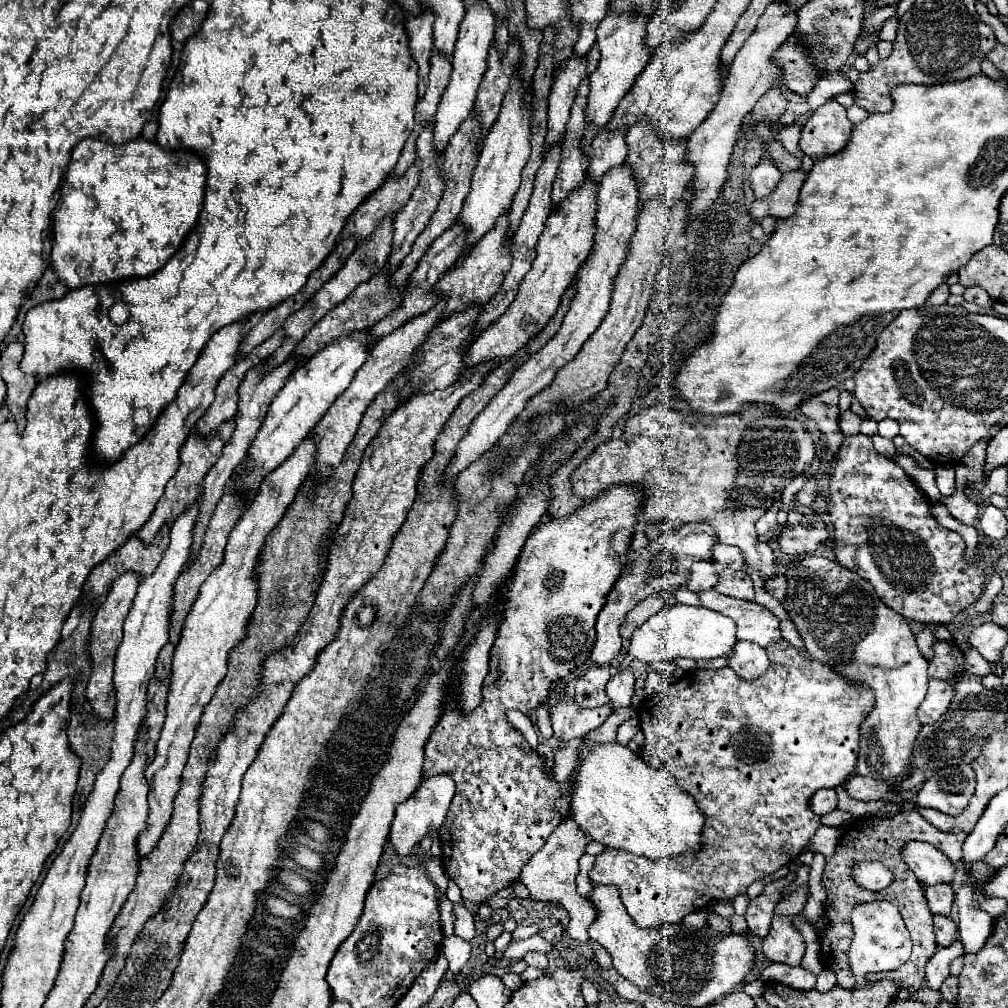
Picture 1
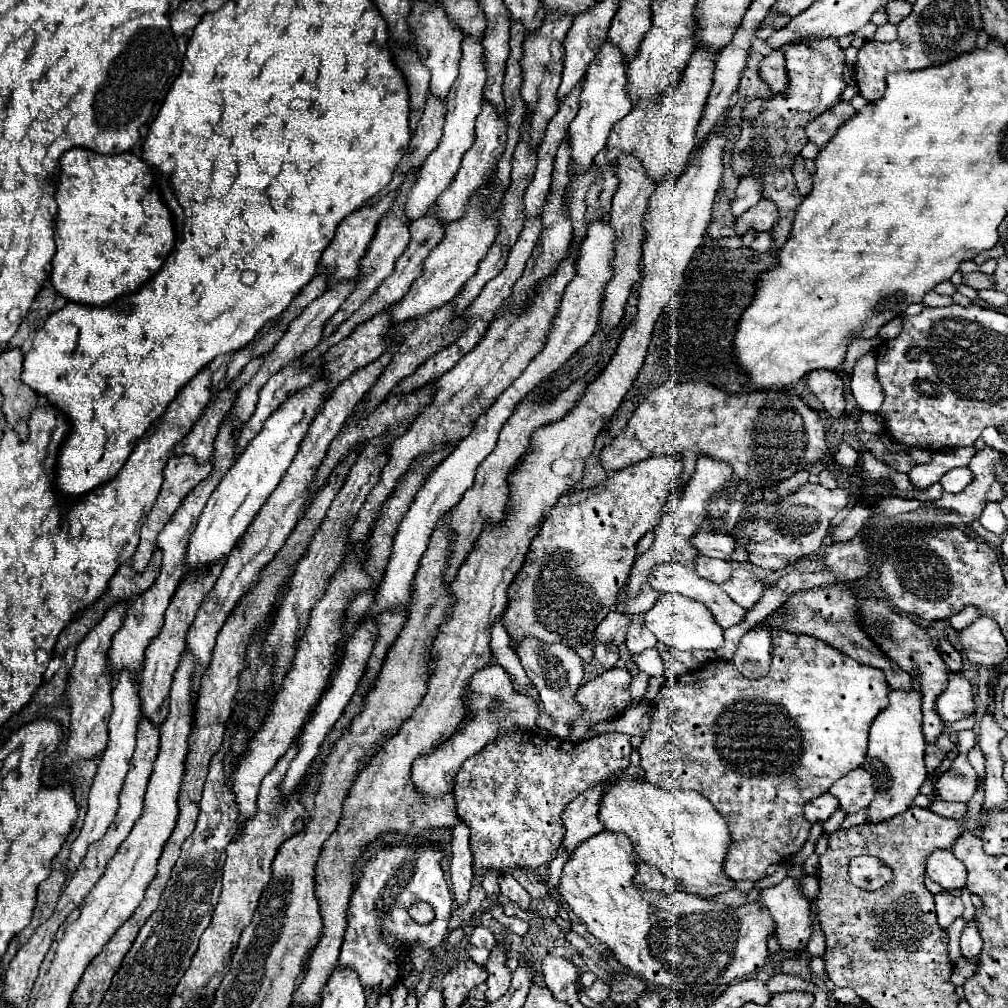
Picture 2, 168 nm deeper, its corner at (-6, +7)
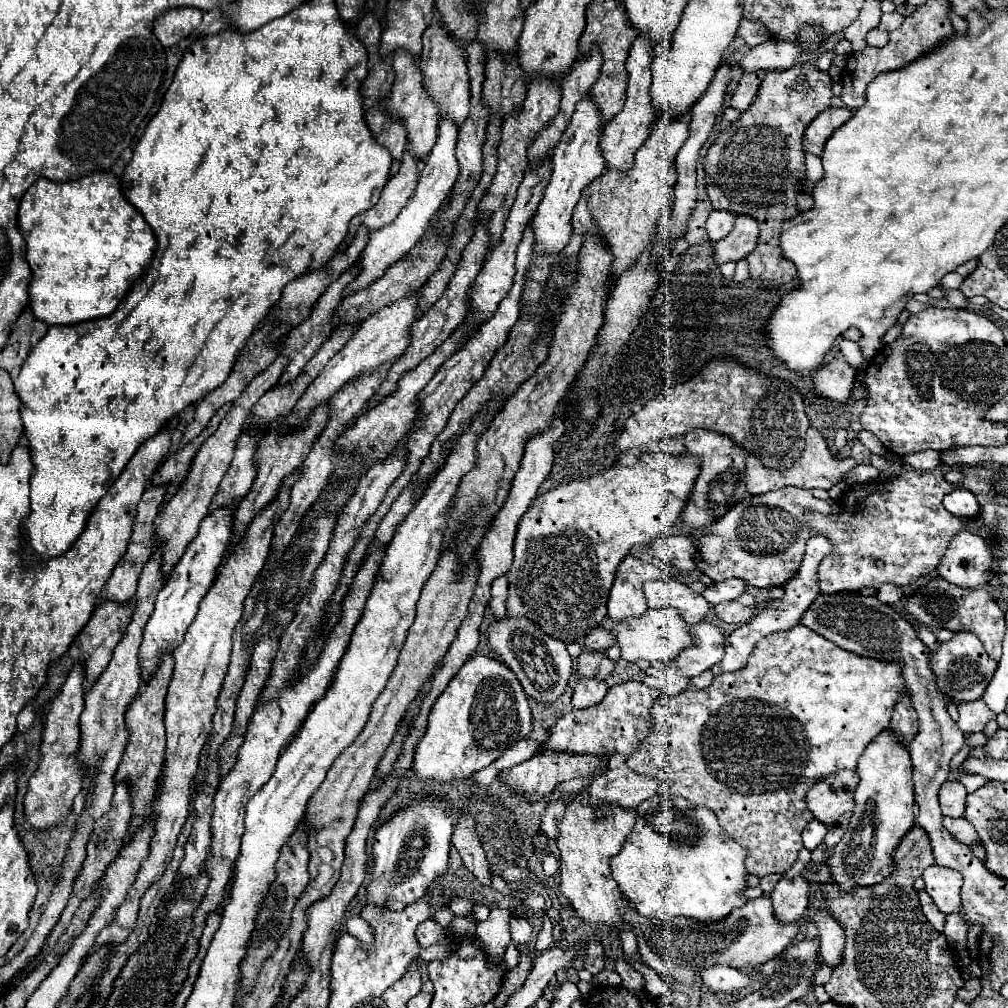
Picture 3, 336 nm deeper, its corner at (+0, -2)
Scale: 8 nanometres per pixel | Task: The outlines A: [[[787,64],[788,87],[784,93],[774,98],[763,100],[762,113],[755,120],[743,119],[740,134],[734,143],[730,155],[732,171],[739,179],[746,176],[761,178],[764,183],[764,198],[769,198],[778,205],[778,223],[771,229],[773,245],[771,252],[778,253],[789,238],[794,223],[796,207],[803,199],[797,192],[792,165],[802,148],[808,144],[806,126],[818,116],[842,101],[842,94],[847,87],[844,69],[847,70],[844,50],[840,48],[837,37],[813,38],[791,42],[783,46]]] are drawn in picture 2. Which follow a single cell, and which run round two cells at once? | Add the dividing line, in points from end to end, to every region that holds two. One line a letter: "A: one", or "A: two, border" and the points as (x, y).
A: one

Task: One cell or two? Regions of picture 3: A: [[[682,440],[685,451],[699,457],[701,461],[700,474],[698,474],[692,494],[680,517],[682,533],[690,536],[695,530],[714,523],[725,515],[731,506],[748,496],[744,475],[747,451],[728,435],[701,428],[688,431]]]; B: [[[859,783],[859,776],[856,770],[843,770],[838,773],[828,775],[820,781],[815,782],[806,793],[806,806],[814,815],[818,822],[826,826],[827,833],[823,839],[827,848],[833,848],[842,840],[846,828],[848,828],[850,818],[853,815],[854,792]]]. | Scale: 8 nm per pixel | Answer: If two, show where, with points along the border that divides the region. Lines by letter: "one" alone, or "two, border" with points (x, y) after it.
A: one
B: one

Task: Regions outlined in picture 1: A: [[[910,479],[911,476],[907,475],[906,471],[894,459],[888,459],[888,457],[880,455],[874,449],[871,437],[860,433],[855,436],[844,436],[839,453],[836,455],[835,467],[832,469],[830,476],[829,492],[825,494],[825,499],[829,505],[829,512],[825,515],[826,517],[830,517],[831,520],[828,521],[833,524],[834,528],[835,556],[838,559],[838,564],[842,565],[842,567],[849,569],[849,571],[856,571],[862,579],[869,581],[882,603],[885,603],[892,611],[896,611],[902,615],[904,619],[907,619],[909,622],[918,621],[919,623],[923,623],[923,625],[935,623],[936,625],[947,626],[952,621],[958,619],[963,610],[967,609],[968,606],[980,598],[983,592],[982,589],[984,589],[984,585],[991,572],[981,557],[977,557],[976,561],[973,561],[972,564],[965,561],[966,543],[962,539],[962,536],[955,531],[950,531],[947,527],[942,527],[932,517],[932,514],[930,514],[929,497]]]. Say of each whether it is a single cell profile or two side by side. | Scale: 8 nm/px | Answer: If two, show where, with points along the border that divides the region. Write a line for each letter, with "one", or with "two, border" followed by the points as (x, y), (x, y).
A: one

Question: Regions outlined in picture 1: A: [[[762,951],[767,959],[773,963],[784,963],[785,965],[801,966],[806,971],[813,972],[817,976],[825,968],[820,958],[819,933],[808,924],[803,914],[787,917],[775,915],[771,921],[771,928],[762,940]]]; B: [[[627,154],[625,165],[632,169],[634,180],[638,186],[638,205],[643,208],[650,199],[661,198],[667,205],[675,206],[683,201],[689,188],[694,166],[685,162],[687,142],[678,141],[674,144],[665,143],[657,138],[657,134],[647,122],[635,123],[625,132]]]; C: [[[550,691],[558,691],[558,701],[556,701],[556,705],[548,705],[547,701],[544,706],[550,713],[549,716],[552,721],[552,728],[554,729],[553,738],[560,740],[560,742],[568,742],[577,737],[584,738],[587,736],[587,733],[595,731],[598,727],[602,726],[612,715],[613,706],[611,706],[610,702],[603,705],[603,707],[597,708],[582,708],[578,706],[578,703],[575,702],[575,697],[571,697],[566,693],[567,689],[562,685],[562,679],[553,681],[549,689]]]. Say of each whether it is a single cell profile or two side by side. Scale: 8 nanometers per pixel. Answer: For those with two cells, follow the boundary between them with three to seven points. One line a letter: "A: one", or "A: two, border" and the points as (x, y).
A: two, border (791, 917), (790, 921), (801, 932), (804, 942), (804, 953), (801, 956), (799, 965)
B: one
C: one

